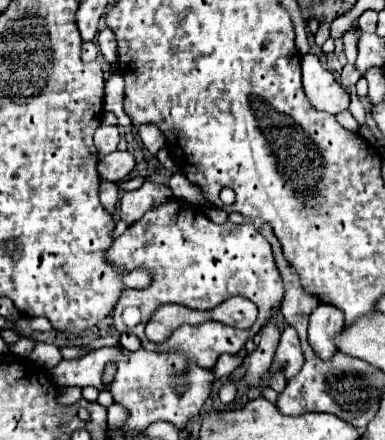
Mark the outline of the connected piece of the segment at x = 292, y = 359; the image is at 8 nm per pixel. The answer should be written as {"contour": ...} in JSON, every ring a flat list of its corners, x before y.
{"contour":[[286,326,280,336,280,344,276,350,276,362,278,362,278,368,286,374,286,378,296,376,298,370,302,368,304,356,302,356,298,334,292,326]]}

